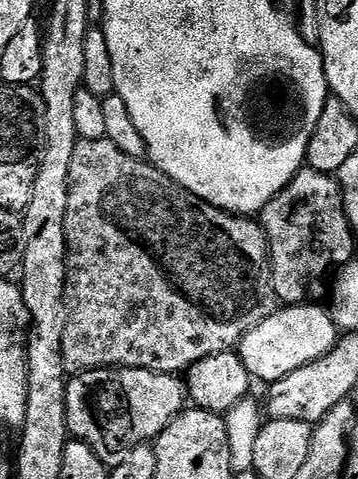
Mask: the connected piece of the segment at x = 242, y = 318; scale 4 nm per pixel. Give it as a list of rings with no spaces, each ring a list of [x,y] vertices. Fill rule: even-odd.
[[[84,139],[76,143],[73,149],[73,161],[69,165],[69,201],[67,202],[67,212],[65,213],[65,241],[67,242],[67,271],[64,273],[65,281],[63,285],[63,325],[64,332],[61,333],[61,357],[63,358],[66,370],[71,373],[80,371],[97,371],[100,369],[120,369],[132,367],[134,370],[143,369],[145,371],[157,371],[161,375],[175,375],[176,373],[186,372],[197,361],[201,361],[210,355],[220,355],[223,351],[231,351],[238,348],[239,343],[245,337],[245,333],[255,326],[261,318],[261,310],[259,311],[259,287],[255,284],[255,263],[264,262],[265,259],[265,240],[261,234],[261,228],[258,222],[252,221],[247,217],[236,217],[229,215],[223,211],[216,211],[215,208],[206,205],[199,206],[192,196],[188,195],[183,188],[177,184],[169,176],[161,174],[157,168],[152,167],[150,162],[143,159],[134,159],[125,153],[121,153],[121,149],[117,149],[117,145],[113,145],[105,139]]]

